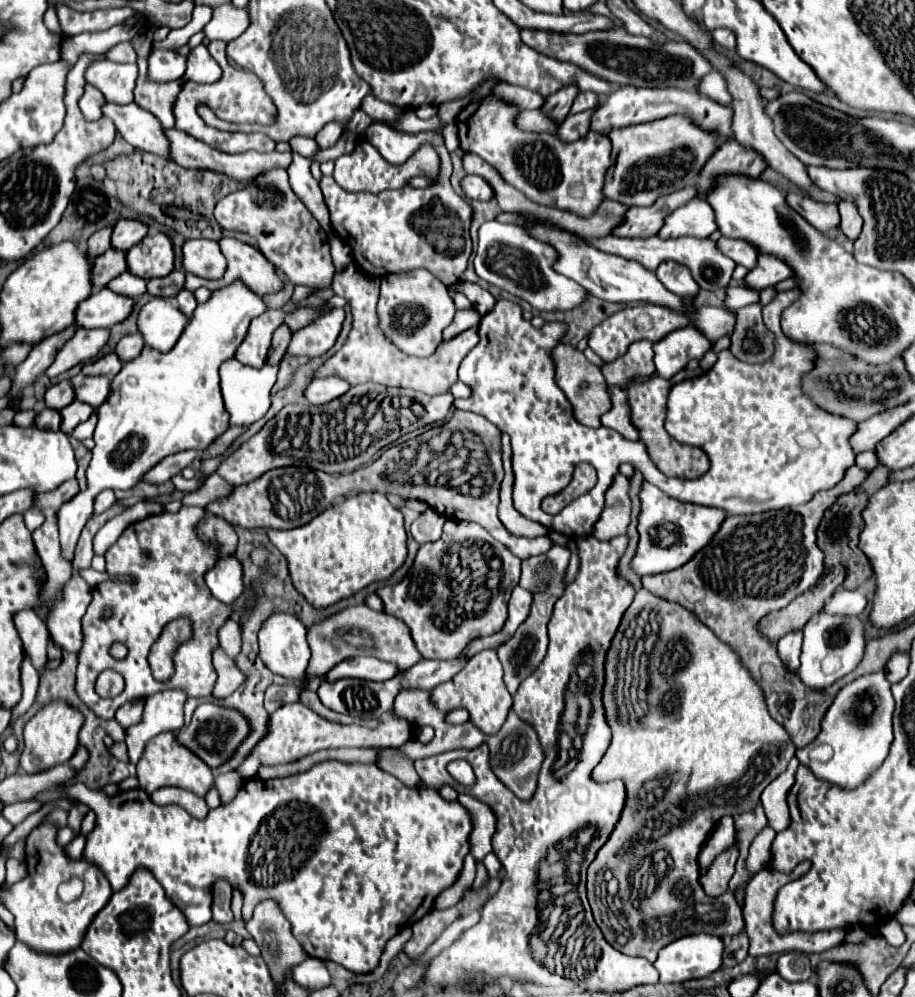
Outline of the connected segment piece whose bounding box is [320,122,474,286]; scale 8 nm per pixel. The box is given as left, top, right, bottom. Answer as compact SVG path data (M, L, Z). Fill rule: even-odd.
M374 122L364 132L364 138L376 146L385 160L396 165L404 163L422 144L432 144L440 157L441 170L440 182L424 190L404 186L400 190L384 190L380 194L352 194L342 190L332 176L322 178L320 188L330 210L332 228L352 248L354 262L370 276L426 268L446 286L458 282L472 252L470 224L474 210L450 186L448 178L452 170L444 138L434 131L418 134L400 132L380 122Z

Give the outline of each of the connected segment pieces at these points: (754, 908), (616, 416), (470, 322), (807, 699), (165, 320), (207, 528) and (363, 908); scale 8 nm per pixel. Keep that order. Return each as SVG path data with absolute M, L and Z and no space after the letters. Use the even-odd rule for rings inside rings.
M804 860L800 862L790 874L780 874L774 870L760 870L748 884L748 894L746 894L746 906L744 906L744 920L746 920L746 934L750 938L750 954L752 956L762 956L762 954L774 954L776 952L776 944L782 944L782 936L772 928L772 904L776 898L776 892L792 882L794 878L800 878L802 874L806 874L810 870L810 862Z
M608 384L608 394L610 394L610 402L612 408L602 416L602 426L614 428L616 432L620 432L626 440L640 440L640 432L638 428L632 424L630 420L630 406L628 406L628 390L620 388L620 386L612 386Z
M458 310L456 312L456 316L454 316L454 322L446 328L446 332L444 332L444 340L448 340L448 338L454 338L456 334L460 334L460 332L464 332L464 330L468 330L468 328L472 328L472 326L478 326L478 322L480 322L480 314L476 312L476 310Z
M850 466L846 470L842 482L830 490L822 490L814 494L814 498L802 506L790 506L774 512L752 514L752 516L732 516L726 518L720 530L714 534L708 546L704 546L690 562L684 566L642 578L642 588L658 598L666 598L670 602L678 602L684 608L690 608L722 642L726 642L738 656L740 662L750 670L752 678L764 692L766 706L770 704L770 716L790 734L796 750L806 748L820 732L822 716L826 708L832 704L836 690L842 682L826 688L824 692L814 692L806 688L796 674L790 674L776 652L776 646L770 644L758 630L756 624L762 616L772 610L780 610L788 606L796 596L814 586L820 578L824 566L824 554L816 546L816 528L826 512L834 504L840 494L852 492L862 482L862 470L858 466ZM802 546L804 546L804 566L802 566ZM694 576L694 586L704 590L702 600L690 602L682 594L680 586ZM816 702L816 710L810 706L810 726L806 724L808 704Z
M154 298L146 302L136 318L136 326L144 338L144 344L162 352L170 350L178 342L186 322L188 318L166 298Z
M208 514L200 524L202 524L202 526L200 526L198 530L200 530L202 540L214 542L214 544L218 546L218 550L220 550L220 556L232 554L232 552L236 550L238 536L236 536L236 532L234 532L234 526L226 524L226 520Z
M338 760L320 762L320 764L312 766L308 772L302 772L302 774L296 774L296 776L290 776L290 778L282 778L282 780L248 778L248 780L244 780L242 788L238 790L238 794L228 804L220 804L218 808L210 810L204 820L192 818L178 804L158 806L150 800L149 795L142 789L120 790L118 794L108 796L106 792L88 790L84 782L76 782L76 784L68 786L66 796L88 804L96 812L96 826L86 836L86 848L84 848L82 858L86 858L86 862L94 862L94 866L98 866L102 870L102 874L106 874L112 890L120 890L128 882L130 874L138 866L144 866L162 884L162 888L166 890L166 896L170 898L170 902L182 910L182 914L186 916L190 926L202 926L202 924L212 920L212 886L214 886L214 882L216 880L228 880L232 884L232 888L240 890L242 896L244 896L244 918L246 920L250 918L250 912L254 910L254 906L260 900L274 898L278 902L282 914L286 914L288 922L292 924L292 934L298 938L298 942L302 944L302 948L310 956L320 958L320 960L332 960L332 962L336 962L336 964L340 964L340 966L344 966L352 972L362 972L362 974L368 974L368 972L376 970L386 942L392 936L396 936L402 928L410 926L412 922L416 922L424 914L428 914L432 910L434 898L440 894L440 890L444 890L446 886L450 886L456 880L456 876L462 870L462 860L468 854L468 834L472 830L470 814L460 802L446 802L446 800L440 798L440 794L436 790L426 788L426 786L408 788L402 782L398 782L398 778L394 778L392 774L386 774L384 770L378 770L376 764L346 764L346 762L338 762Z

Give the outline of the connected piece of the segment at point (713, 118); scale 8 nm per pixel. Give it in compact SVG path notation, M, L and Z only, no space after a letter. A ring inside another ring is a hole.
M622 86L616 92L612 92L604 104L600 104L594 110L594 118L590 118L590 130L608 134L612 128L624 128L632 124L642 124L642 122L652 122L660 120L666 116L682 114L688 116L698 128L716 134L722 140L734 138L732 134L732 108L730 106L720 106L718 102L712 102L706 96L700 96L698 92L686 92L678 88L634 88L634 86Z

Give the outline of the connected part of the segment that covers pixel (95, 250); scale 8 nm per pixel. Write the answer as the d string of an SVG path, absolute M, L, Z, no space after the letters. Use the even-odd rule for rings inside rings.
M104 228L90 236L88 250L86 250L86 258L90 258L90 262L110 248L110 234L112 234L112 228Z

